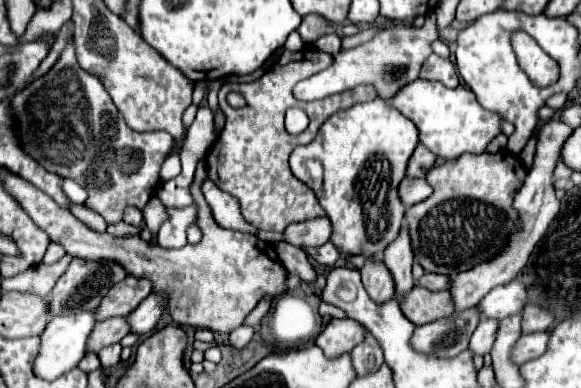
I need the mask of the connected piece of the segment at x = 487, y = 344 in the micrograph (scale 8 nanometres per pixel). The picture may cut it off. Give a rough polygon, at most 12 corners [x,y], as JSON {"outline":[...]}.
{"outline":[[481,320],[469,352],[485,356],[495,342],[497,320]]}

